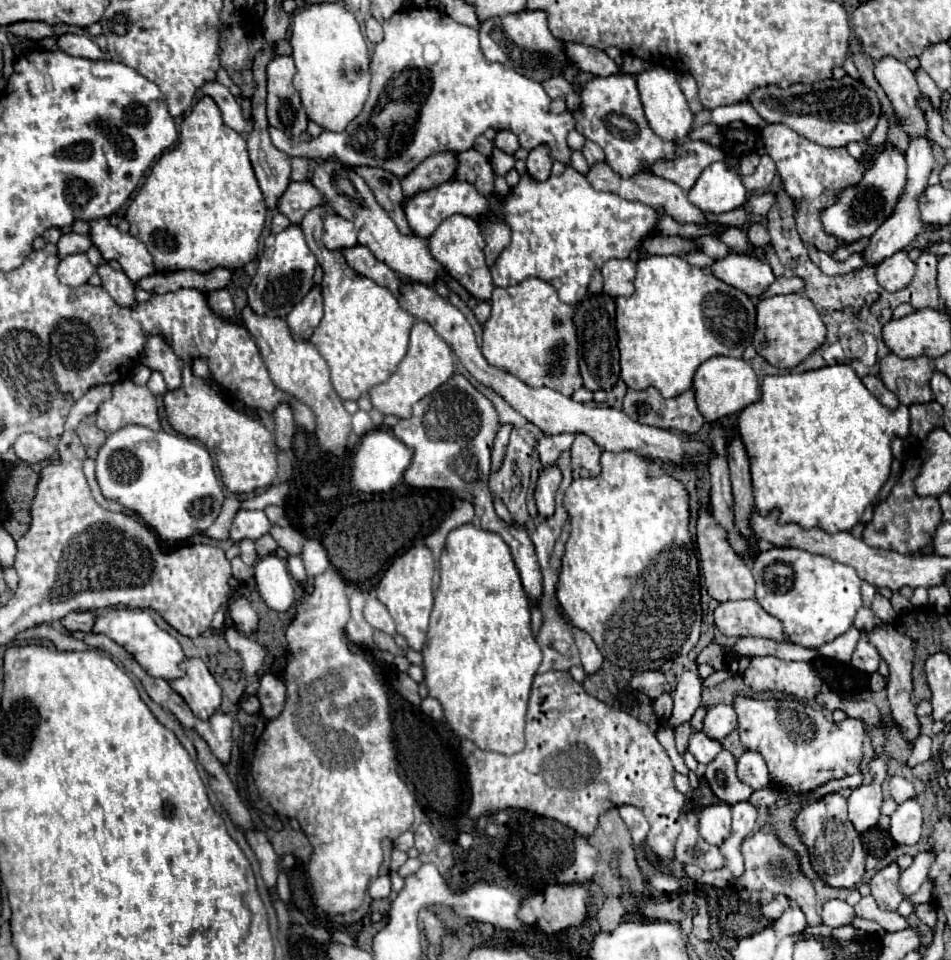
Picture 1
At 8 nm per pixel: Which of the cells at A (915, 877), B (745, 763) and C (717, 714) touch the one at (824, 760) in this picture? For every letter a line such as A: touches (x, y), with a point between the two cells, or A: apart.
A: apart
B: touches (765, 762)
C: touches (736, 715)

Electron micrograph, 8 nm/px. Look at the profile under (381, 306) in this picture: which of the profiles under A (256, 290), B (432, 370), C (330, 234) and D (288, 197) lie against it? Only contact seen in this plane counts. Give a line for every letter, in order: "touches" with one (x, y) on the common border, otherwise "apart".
A: touches (307, 244)
B: touches (398, 363)
C: touches (321, 234)
D: touches (309, 210)

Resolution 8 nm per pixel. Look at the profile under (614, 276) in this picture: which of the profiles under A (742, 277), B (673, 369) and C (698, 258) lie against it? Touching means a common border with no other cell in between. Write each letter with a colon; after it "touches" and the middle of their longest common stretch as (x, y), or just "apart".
A: apart
B: touches (633, 284)
C: apart

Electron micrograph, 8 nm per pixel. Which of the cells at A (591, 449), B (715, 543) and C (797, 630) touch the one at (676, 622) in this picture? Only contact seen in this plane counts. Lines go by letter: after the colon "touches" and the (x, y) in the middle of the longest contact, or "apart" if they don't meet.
A: touches (594, 475)
B: touches (698, 565)
C: apart

